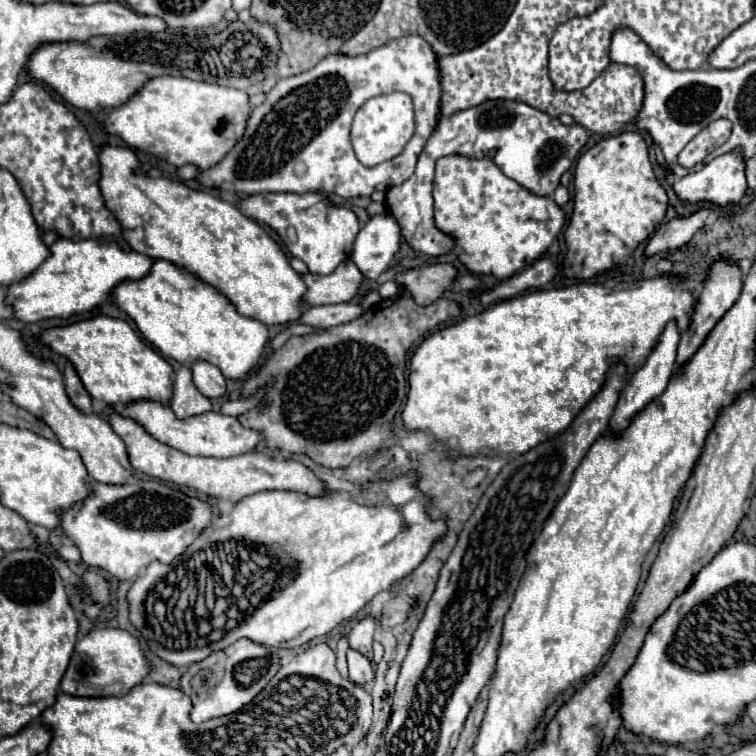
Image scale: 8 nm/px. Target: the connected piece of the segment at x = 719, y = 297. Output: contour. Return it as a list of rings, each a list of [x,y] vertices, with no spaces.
[[[720,259],[710,267],[708,279],[704,281],[704,289],[698,295],[698,303],[696,303],[696,309],[694,309],[694,315],[692,315],[692,323],[690,323],[688,331],[682,333],[682,339],[680,339],[680,345],[678,345],[678,355],[676,355],[676,365],[678,367],[686,365],[690,361],[690,357],[702,347],[708,333],[716,327],[716,323],[726,315],[726,311],[740,297],[740,289],[742,289],[742,281],[740,281],[740,269],[736,265]]]

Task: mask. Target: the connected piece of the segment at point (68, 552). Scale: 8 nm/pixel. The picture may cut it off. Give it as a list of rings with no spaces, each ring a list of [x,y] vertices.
[[[64,541],[58,550],[59,556],[68,561],[79,562],[81,555],[78,548],[70,541]]]

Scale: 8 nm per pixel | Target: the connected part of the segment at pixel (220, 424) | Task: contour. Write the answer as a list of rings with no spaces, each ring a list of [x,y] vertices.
[[[136,401],[136,403],[128,403],[120,409],[120,413],[124,417],[130,417],[134,421],[138,421],[140,425],[146,427],[146,431],[150,435],[154,435],[156,439],[168,443],[170,447],[176,447],[188,455],[206,455],[206,457],[232,457],[232,455],[242,455],[242,453],[250,453],[256,449],[258,441],[260,441],[260,433],[254,429],[246,429],[238,417],[228,417],[222,413],[202,413],[202,415],[194,415],[190,419],[178,419],[174,415],[174,411],[168,405],[162,403],[154,403],[154,401]]]

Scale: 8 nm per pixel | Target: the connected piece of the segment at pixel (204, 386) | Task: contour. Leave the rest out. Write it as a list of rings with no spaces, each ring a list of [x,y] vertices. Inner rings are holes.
[[[198,359],[190,365],[190,371],[194,377],[194,385],[202,395],[206,395],[208,399],[216,399],[216,397],[224,395],[226,379],[218,367],[210,365],[208,361]]]

